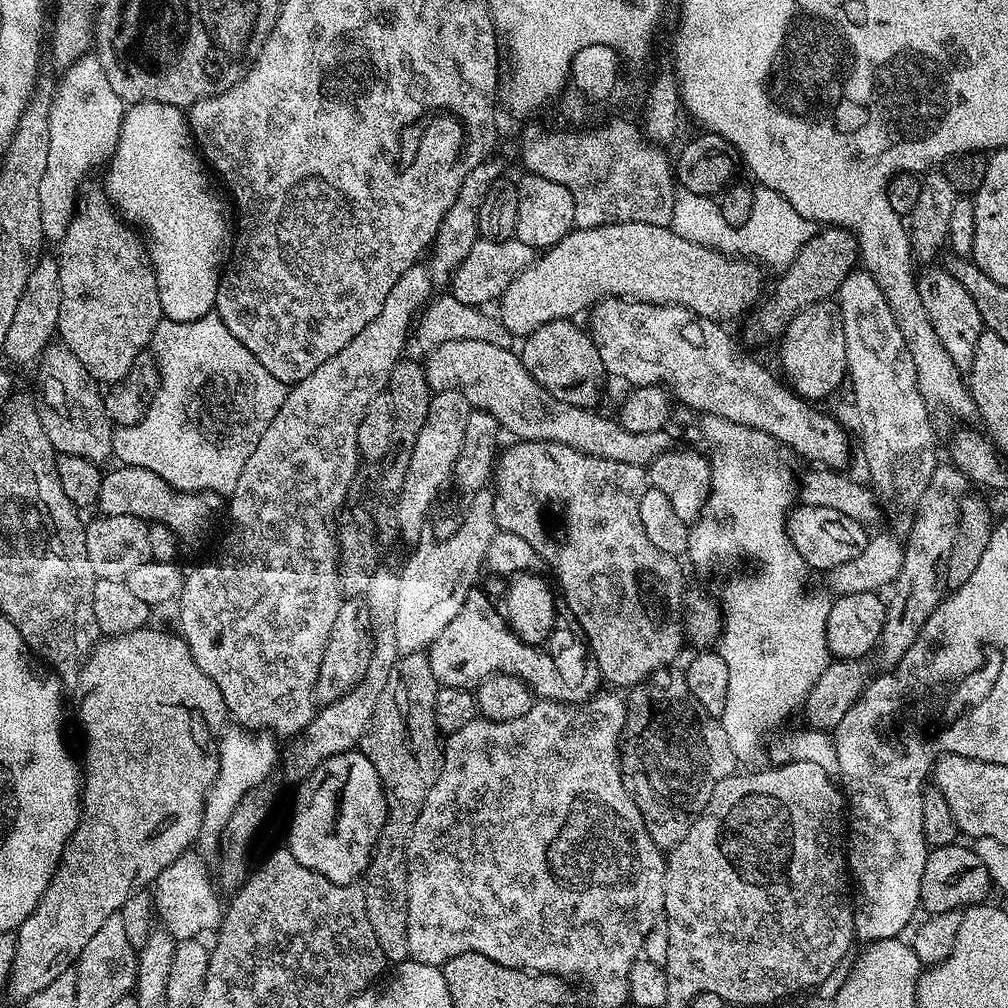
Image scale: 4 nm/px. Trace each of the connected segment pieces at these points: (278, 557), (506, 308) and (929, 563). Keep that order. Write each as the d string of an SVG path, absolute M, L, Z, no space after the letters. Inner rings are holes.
M417 262L410 270L406 270L406 274L402 274L402 278L398 278L398 282L394 282L394 290L390 290L390 294L386 294L386 303L382 305L382 310L378 310L378 318L374 318L374 322L370 322L370 326L366 326L366 330L362 330L362 334L358 334L345 348L338 350L338 354L334 354L334 358L322 362L322 366L318 366L318 370L314 370L314 374L302 378L297 384L289 387L288 397L282 402L274 422L270 422L270 426L266 426L266 434L262 434L262 438L258 438L258 446L254 446L254 454L250 454L250 458L246 458L246 466L242 466L242 475L238 477L238 486L234 486L234 490L230 494L229 500L232 501L228 504L228 520L232 525L228 528L228 537L225 538L220 553L213 560L198 565L192 573L189 571L184 577L184 587L180 589L178 597L178 605L180 604L179 635L183 636L184 641L187 642L190 654L202 670L202 674L206 674L215 682L216 689L219 690L220 696L228 707L228 716L236 719L240 723L237 725L241 729L267 730L277 737L295 738L304 733L312 719L316 717L318 666L322 666L322 654L326 650L326 642L330 639L330 629L334 626L334 617L338 615L338 606L342 599L340 544L336 540L336 521L340 519L344 499L348 496L356 473L362 468L362 457L358 450L358 426L362 426L362 418L366 414L370 402L374 402L374 398L387 389L388 379L394 366L405 355L404 343L408 338L410 340L418 309L429 303L430 297L433 295L432 288L434 289L434 281L431 272L423 263Z
M622 222L621 224L603 224L602 226L594 226L593 228L573 228L566 234L566 238L562 238L553 248L543 249L533 259L531 264L526 266L526 270L522 270L510 282L510 286L504 295L498 301L498 319L506 326L506 330L510 330L510 334L517 338L529 336L534 330L538 330L538 326L542 326L546 322L554 322L555 320L572 320L576 318L579 312L587 313L599 300L607 300L610 296L618 296L621 298L631 298L634 300L646 300L650 304L679 304L682 308L688 308L694 314L698 314L707 320L717 322L728 322L731 316L740 316L748 307L751 309L761 297L760 292L760 271L762 271L759 263L753 262L747 258L733 258L724 255L723 252L716 252L713 248L707 248L701 244L690 242L686 238L682 238L678 234L674 234L671 227L663 228L662 226L650 226L646 222Z
M951 462L937 463L922 498L918 498L916 510L912 513L912 525L906 534L904 561L898 578L890 585L892 597L887 597L882 622L882 634L878 634L874 657L874 668L877 673L890 672L914 646L922 626L938 610L949 591L946 582L946 566L950 562L950 550L954 546L954 534L958 534L958 514L960 501L969 495L970 481L962 470Z

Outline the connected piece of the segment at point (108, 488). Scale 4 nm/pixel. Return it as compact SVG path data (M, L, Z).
M116 466L113 472L104 472L102 490L98 490L95 507L102 516L117 516L121 512L153 525L164 524L184 541L194 539L207 526L220 500L215 492L179 492L150 470Z

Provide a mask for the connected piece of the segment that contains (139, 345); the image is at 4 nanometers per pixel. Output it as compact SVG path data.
M99 183L88 186L76 197L76 213L62 232L56 331L92 379L111 386L126 378L140 353L153 343L164 311L141 233L113 209Z

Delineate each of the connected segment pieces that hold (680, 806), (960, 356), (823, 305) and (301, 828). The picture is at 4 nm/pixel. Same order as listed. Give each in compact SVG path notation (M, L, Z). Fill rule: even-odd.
M672 666L659 668L644 683L635 685L627 693L628 717L624 719L620 741L622 782L644 816L650 838L654 838L654 842L662 850L671 850L675 844L682 842L682 838L686 838L686 830L690 830L692 825L689 818L697 816L706 802L710 802L714 786L718 786L722 778L733 775L738 768L730 738L726 738L726 730L717 717L702 710L698 698L694 698L694 694L690 694L690 686L686 686L683 671L675 672L676 670Z
M943 267L932 268L929 272L921 271L916 285L918 298L922 298L922 306L926 306L930 326L934 326L934 334L938 334L946 354L950 354L954 366L961 370L971 369L974 350L978 350L978 338L986 331L982 314L978 314L978 306L974 306L974 298L970 298L966 286L962 286L962 282L958 282Z
M823 300L817 304L806 306L786 326L780 344L780 364L784 367L783 379L789 388L801 396L806 402L820 402L831 392L836 392L840 388L840 383L845 383L848 374L848 363L846 362L846 334L842 326L840 317L840 305L832 300Z
M363 751L343 752L337 756L327 756L299 788L296 805L292 808L292 821L288 824L288 852L294 854L294 858L306 866L306 870L314 870L314 874L322 874L322 878L330 878L330 882L357 883L372 861L372 851L378 842L378 834L382 834L382 826L386 826L388 803L378 770L374 770L370 758L366 758Z

